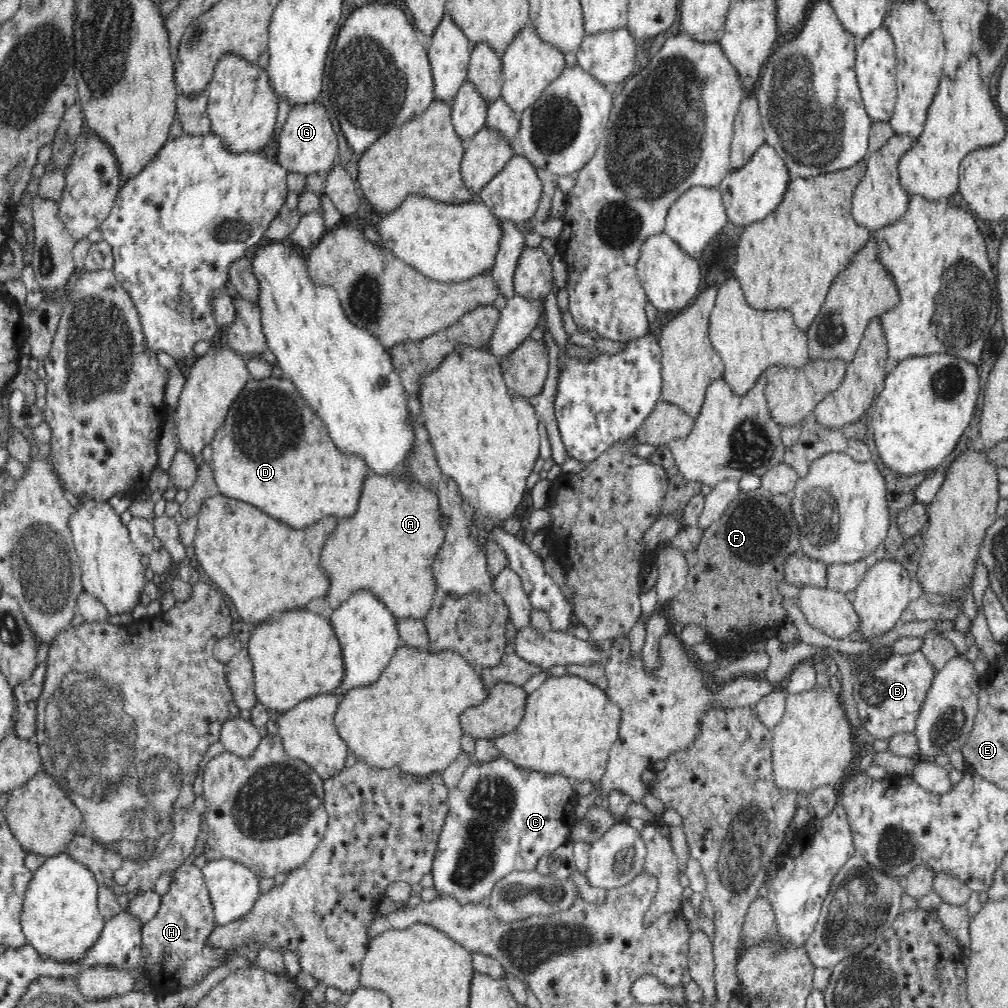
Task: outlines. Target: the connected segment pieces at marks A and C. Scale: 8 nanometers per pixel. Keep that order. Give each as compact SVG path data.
M370 473L364 480L356 516L340 519L335 530L324 542L320 567L330 581L328 592L325 594L328 606L336 610L344 600L348 600L352 592L367 590L381 600L397 620L424 619L428 610L432 608L437 588L432 566L445 540L445 531L439 522L443 514L438 502L440 499L436 492L424 489L412 475L390 474L388 476L386 474L382 476Z
M498 755L488 762L475 761L448 793L446 815L431 866L432 880L439 896L451 896L462 904L481 903L491 896L496 882L514 870L536 869L540 858L559 846L571 843L571 829L576 824L574 780L557 773L548 775L526 771Z

